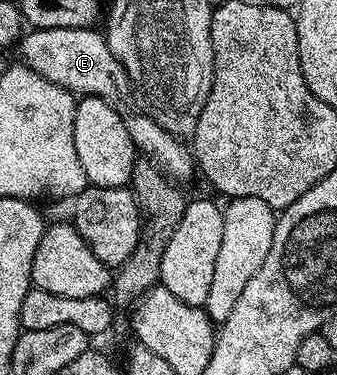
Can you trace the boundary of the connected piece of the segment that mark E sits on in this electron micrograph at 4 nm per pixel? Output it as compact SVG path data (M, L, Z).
M96 28L29 29L18 43L19 61L38 72L38 76L50 80L50 84L58 84L72 94L106 100L106 104L110 104L110 108L122 116L126 132L130 132L130 140L134 140L137 151L147 161L153 162L167 178L177 184L185 184L191 180L192 173L195 175L198 170L191 149L185 143L183 146L180 143L183 141L177 135L166 132L151 113L143 109L140 111L135 106L137 95L126 68L122 68L118 56L110 52L107 37L98 31Z

